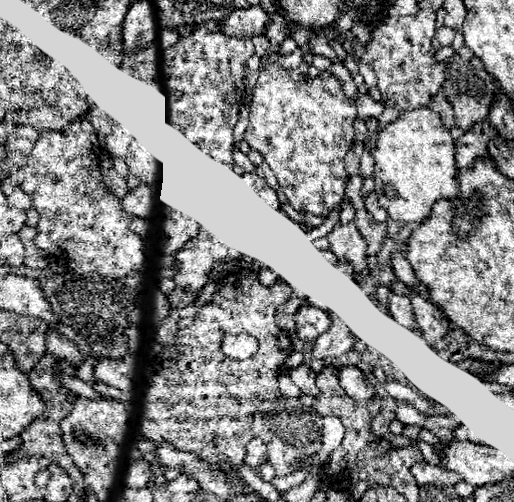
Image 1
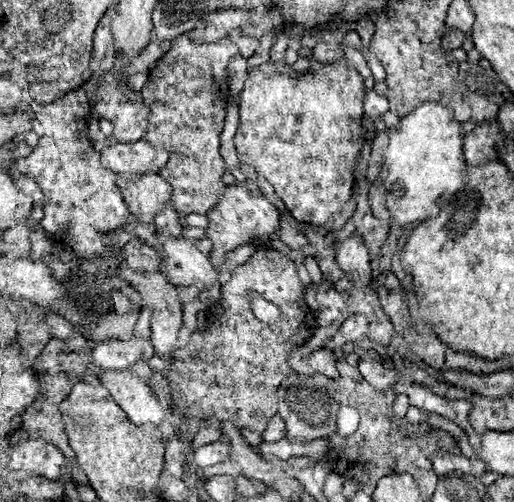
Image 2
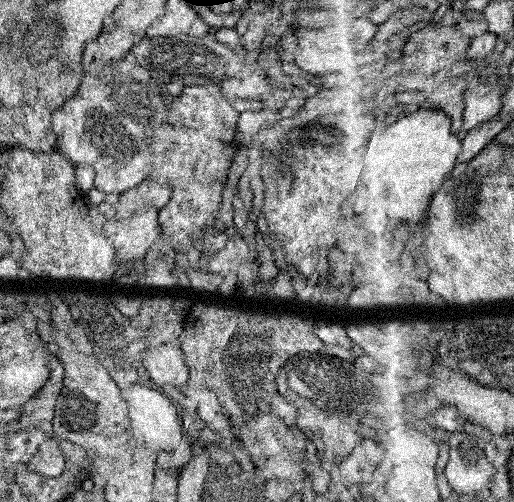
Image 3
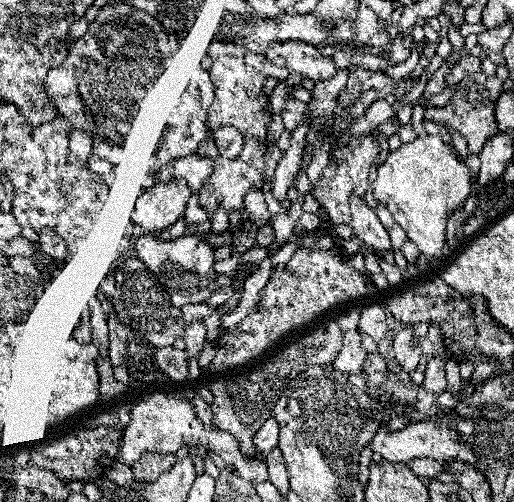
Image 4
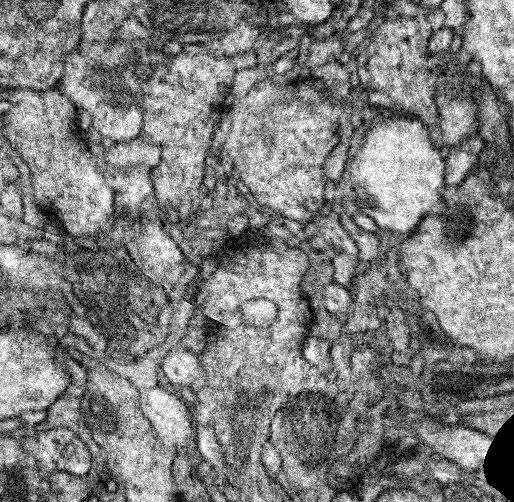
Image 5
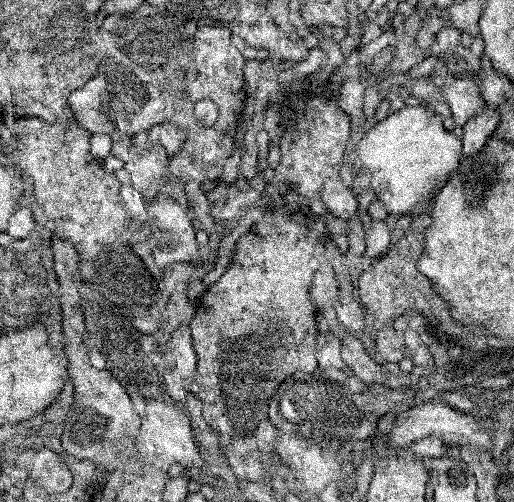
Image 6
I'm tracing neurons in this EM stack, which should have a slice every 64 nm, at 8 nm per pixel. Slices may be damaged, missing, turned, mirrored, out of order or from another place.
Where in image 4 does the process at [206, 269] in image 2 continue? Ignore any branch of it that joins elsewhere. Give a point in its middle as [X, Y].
[184, 267]

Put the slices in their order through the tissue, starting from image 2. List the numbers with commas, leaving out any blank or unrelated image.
2, 1, 5, 3, 6, 4

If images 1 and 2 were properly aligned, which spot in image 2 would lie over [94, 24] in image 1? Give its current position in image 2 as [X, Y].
[75, 29]

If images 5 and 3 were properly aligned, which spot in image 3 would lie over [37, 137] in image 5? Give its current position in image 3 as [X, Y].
[34, 210]

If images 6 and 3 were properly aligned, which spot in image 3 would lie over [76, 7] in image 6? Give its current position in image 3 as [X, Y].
[54, 14]

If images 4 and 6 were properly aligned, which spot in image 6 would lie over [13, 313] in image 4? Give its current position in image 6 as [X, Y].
[17, 317]

